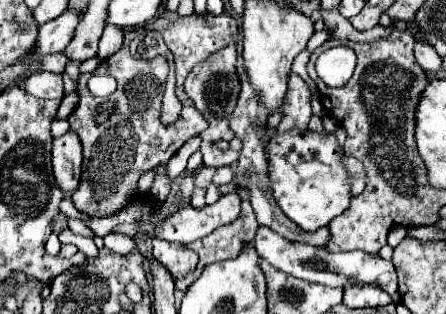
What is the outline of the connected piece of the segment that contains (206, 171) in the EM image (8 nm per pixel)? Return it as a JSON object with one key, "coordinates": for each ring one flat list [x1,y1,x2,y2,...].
{"coordinates":[[203,166,203,168,199,168,195,174,193,174,193,180,195,180,195,186,201,186,201,188,207,188,207,184,211,182,211,178,213,178,213,174,215,174,215,168,207,168,207,166]]}

